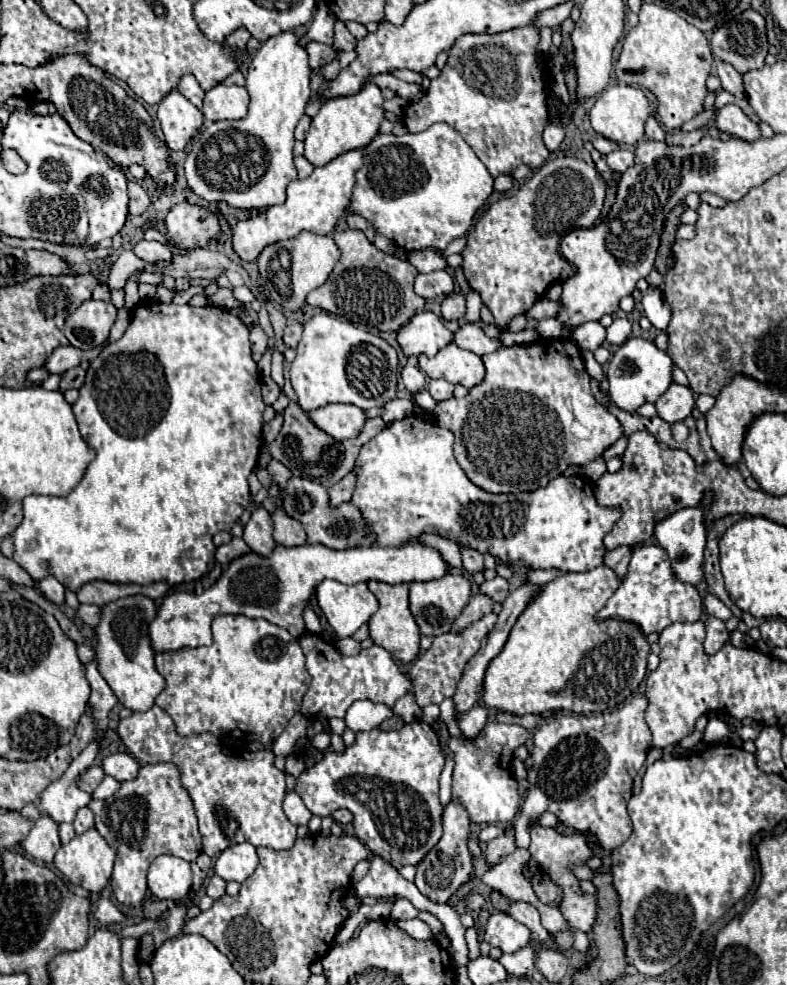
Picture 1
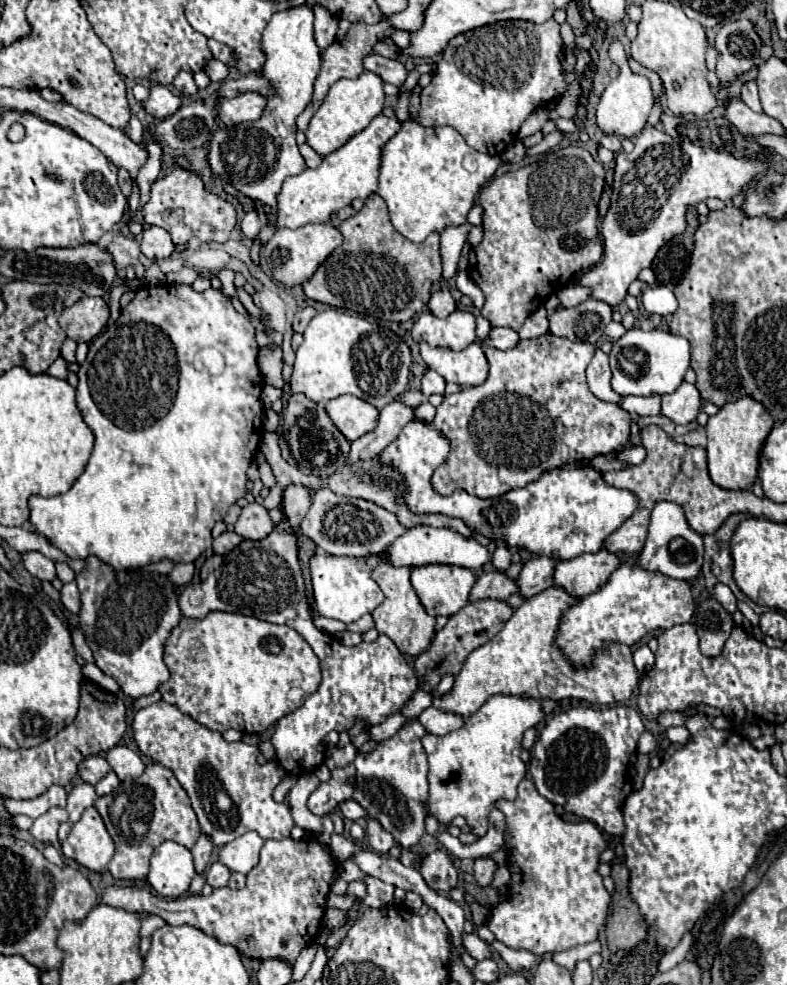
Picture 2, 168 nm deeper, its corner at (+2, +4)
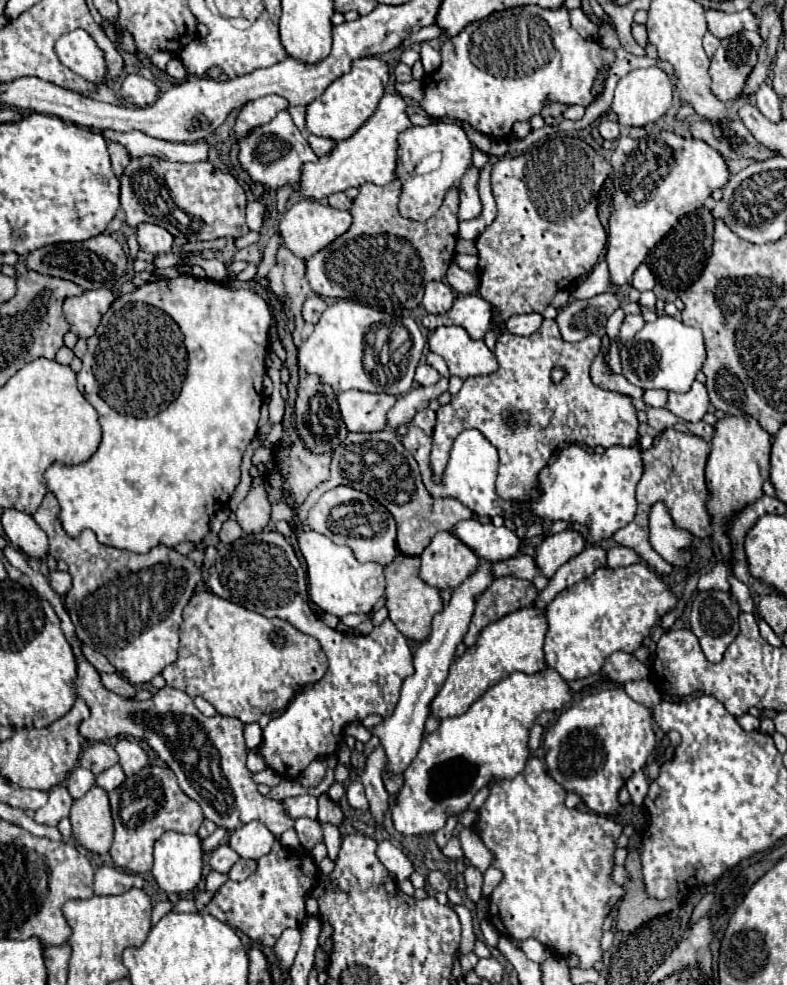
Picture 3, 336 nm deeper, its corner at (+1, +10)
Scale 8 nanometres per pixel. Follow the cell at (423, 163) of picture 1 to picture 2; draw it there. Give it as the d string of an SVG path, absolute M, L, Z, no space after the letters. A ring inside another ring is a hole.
M405 121L381 151L381 167L379 167L379 185L377 195L387 203L389 217L393 227L409 241L421 243L433 231L441 233L447 227L459 227L467 223L467 213L475 205L475 197L481 187L495 175L499 167L499 157L491 157L475 151L465 143L461 133L453 127L421 127L415 121Z

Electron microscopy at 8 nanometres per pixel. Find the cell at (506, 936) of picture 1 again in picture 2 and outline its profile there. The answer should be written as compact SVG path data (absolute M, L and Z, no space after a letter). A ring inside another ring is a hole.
M529 779L519 783L519 795L515 801L499 801L497 809L503 811L507 819L507 849L509 849L509 869L513 875L521 875L523 883L511 883L511 897L499 903L489 921L489 929L495 939L505 943L511 949L525 949L537 957L555 955L559 951L571 949L575 945L585 945L597 939L601 927L605 925L605 917L609 913L611 895L603 887L603 879L597 873L599 855L607 849L603 833L591 821L567 823L555 815L553 805L541 797L535 785Z

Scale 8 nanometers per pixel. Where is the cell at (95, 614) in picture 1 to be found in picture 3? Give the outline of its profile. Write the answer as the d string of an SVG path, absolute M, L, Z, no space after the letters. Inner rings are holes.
M50 571L48 583L50 583L52 591L62 597L62 595L68 593L68 589L72 587L72 577L70 577L70 573L66 573L66 571Z

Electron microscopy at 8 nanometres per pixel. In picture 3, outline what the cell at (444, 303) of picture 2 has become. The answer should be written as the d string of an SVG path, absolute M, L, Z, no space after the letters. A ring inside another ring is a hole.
M430 281L430 285L426 285L426 293L422 299L422 307L426 309L426 313L444 315L452 307L452 303L454 303L454 293L446 283Z

